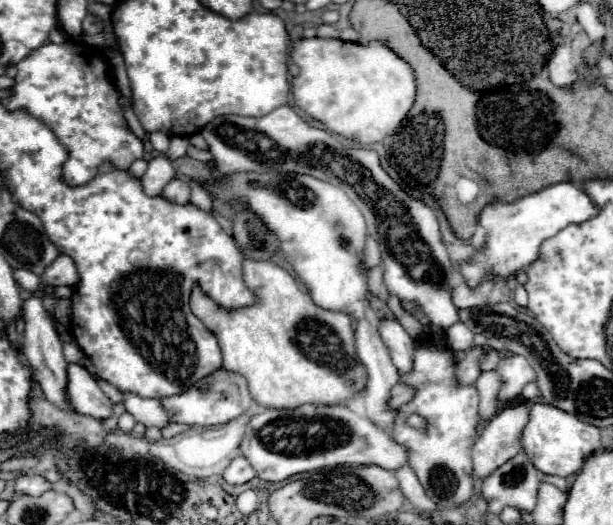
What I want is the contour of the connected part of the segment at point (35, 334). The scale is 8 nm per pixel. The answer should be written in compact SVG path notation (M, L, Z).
M32 295L22 303L22 319L26 323L24 333L22 333L22 343L24 343L22 353L28 359L30 367L34 369L36 383L40 385L40 389L44 391L44 397L50 403L54 403L54 405L58 405L62 409L70 409L70 405L66 405L66 393L64 393L66 391L64 387L66 387L66 365L68 363L66 363L66 359L62 355L62 341L60 341L60 337L56 333L54 323L50 321L50 315L44 309L40 297Z

